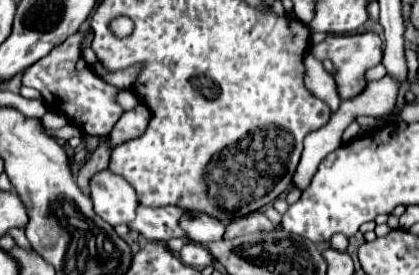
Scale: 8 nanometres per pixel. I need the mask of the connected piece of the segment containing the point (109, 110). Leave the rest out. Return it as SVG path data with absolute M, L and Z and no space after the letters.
M74 33L64 43L54 47L46 57L36 61L32 67L28 67L22 73L22 83L26 87L38 89L42 93L42 99L46 101L50 111L64 113L66 119L72 125L80 127L84 133L106 137L124 111L116 103L118 89L108 85L108 83L104 83L92 71L92 67L88 67L86 61L82 59L82 53L80 53L82 37L84 37L84 33Z

